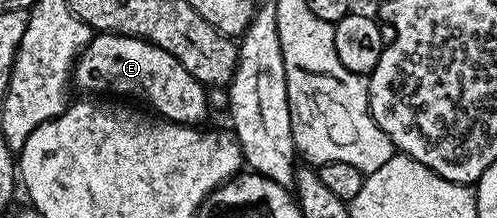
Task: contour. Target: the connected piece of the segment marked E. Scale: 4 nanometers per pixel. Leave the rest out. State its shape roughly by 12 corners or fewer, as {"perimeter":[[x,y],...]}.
{"perimeter":[[97,32],[74,62],[88,95],[203,122],[205,86],[170,51]]}

